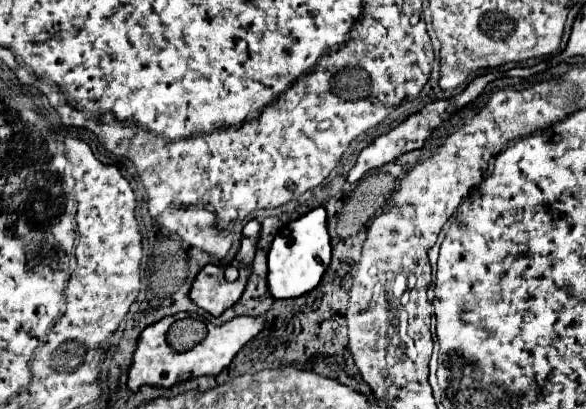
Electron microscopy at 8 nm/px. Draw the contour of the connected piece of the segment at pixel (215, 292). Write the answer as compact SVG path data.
M235 258L233 264L239 268L239 278L235 282L225 280L221 266L203 266L189 290L191 302L207 310L211 316L221 316L227 308L231 308L241 298L251 274L251 262L247 258Z

